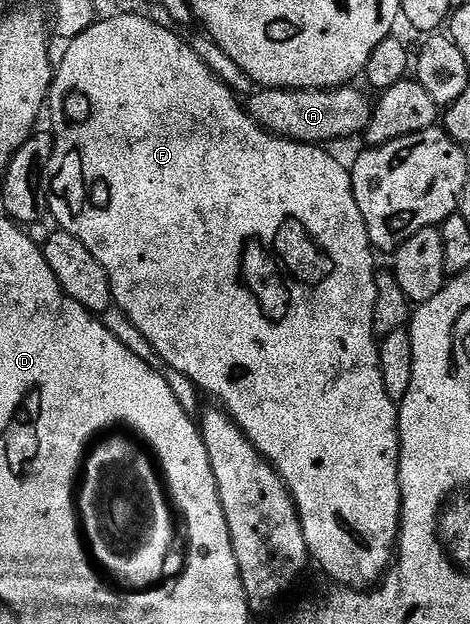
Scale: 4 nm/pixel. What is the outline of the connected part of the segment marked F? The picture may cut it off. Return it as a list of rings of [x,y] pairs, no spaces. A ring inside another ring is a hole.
[[[111,16],[108,20],[96,19],[94,24],[82,32],[76,40],[70,41],[63,52],[63,57],[58,57],[57,67],[53,72],[51,91],[49,93],[49,116],[51,112],[51,124],[55,137],[55,149],[51,155],[51,161],[47,167],[47,178],[45,187],[47,190],[47,206],[50,219],[55,219],[62,231],[73,234],[101,262],[105,274],[111,283],[111,298],[116,309],[127,316],[132,326],[140,331],[149,340],[156,356],[165,358],[168,369],[172,372],[185,374],[195,387],[199,389],[204,397],[212,396],[214,403],[222,411],[234,420],[237,427],[249,438],[249,442],[259,451],[259,455],[266,456],[273,465],[279,477],[286,484],[291,499],[295,501],[296,508],[299,509],[299,521],[305,534],[308,553],[313,554],[313,560],[323,567],[323,572],[327,576],[332,576],[336,580],[336,585],[346,586],[351,590],[367,590],[378,585],[382,581],[385,573],[393,563],[393,557],[397,552],[399,543],[399,519],[403,513],[403,495],[399,485],[399,409],[396,401],[389,398],[385,390],[385,382],[381,378],[379,369],[379,344],[373,330],[373,310],[377,302],[377,286],[375,278],[377,267],[375,268],[376,253],[371,247],[371,239],[365,226],[365,218],[361,218],[361,210],[357,210],[357,198],[353,194],[351,185],[351,173],[345,166],[335,162],[327,153],[326,147],[314,144],[299,144],[296,140],[283,140],[280,136],[273,135],[272,132],[265,131],[257,121],[251,117],[250,112],[241,103],[240,97],[209,66],[204,62],[186,39],[182,40],[174,27],[166,28],[163,24],[158,24],[155,20],[150,20],[147,16]]]

